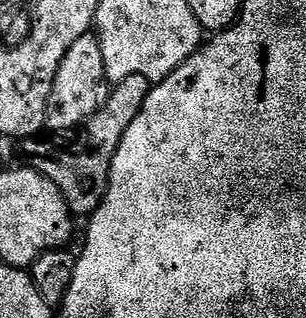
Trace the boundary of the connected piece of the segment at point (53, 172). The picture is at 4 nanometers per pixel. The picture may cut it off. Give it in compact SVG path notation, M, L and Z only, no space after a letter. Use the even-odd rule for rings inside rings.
M126 76L126 80L111 87L103 108L83 124L48 136L52 138L37 136L23 139L19 143L19 153L24 153L24 158L28 161L25 163L42 176L46 176L60 189L73 215L90 216L102 204L108 191L114 156L118 152L124 133L130 128L130 124L134 124L134 116L142 112L146 96L152 87L153 83L146 76Z

